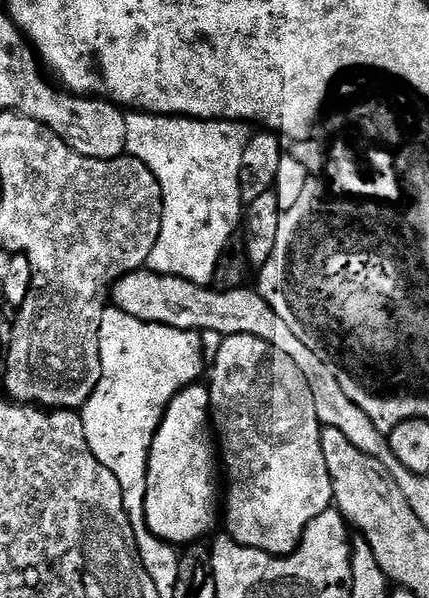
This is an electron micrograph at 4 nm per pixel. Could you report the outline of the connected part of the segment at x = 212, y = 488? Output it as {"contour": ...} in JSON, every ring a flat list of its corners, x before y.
{"contour":[[196,382,188,388,182,388,169,402,147,459,147,482,142,489,144,517,148,519,148,530,157,539,172,546,187,546,202,541,203,535,214,526,215,520,217,524,215,503,221,500,221,484,215,481,215,468,217,472,217,444,213,439,211,423,211,389,206,383]]}

